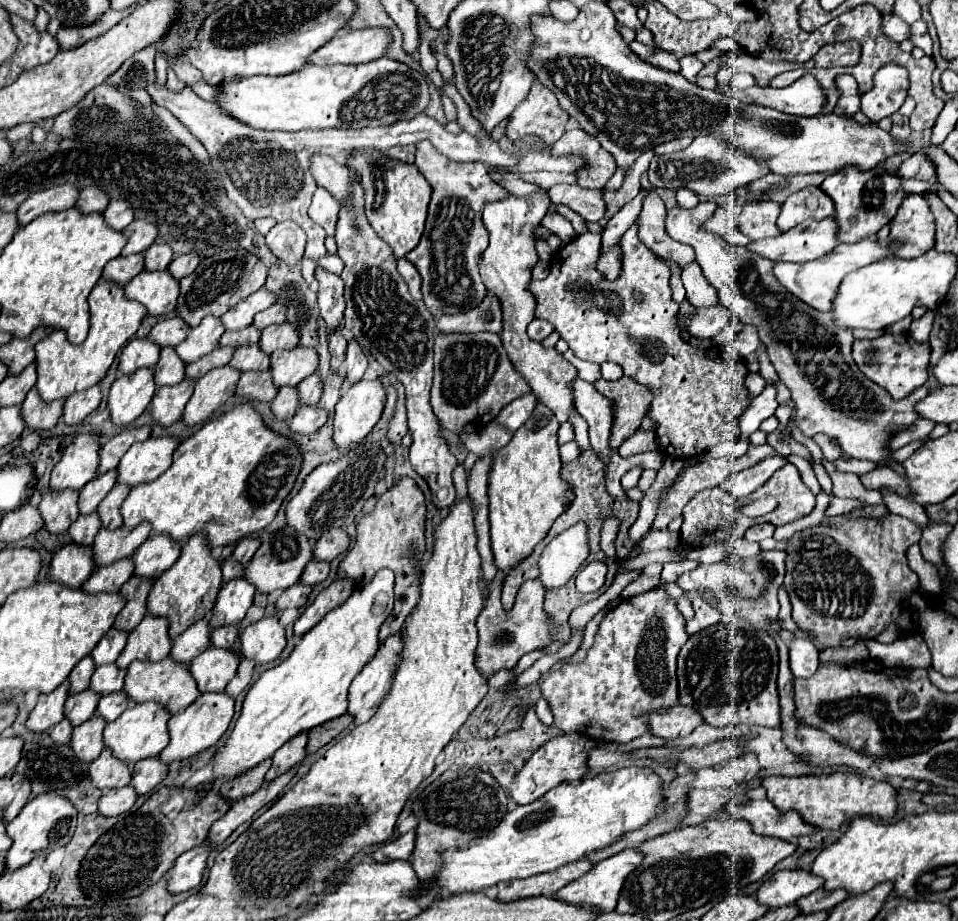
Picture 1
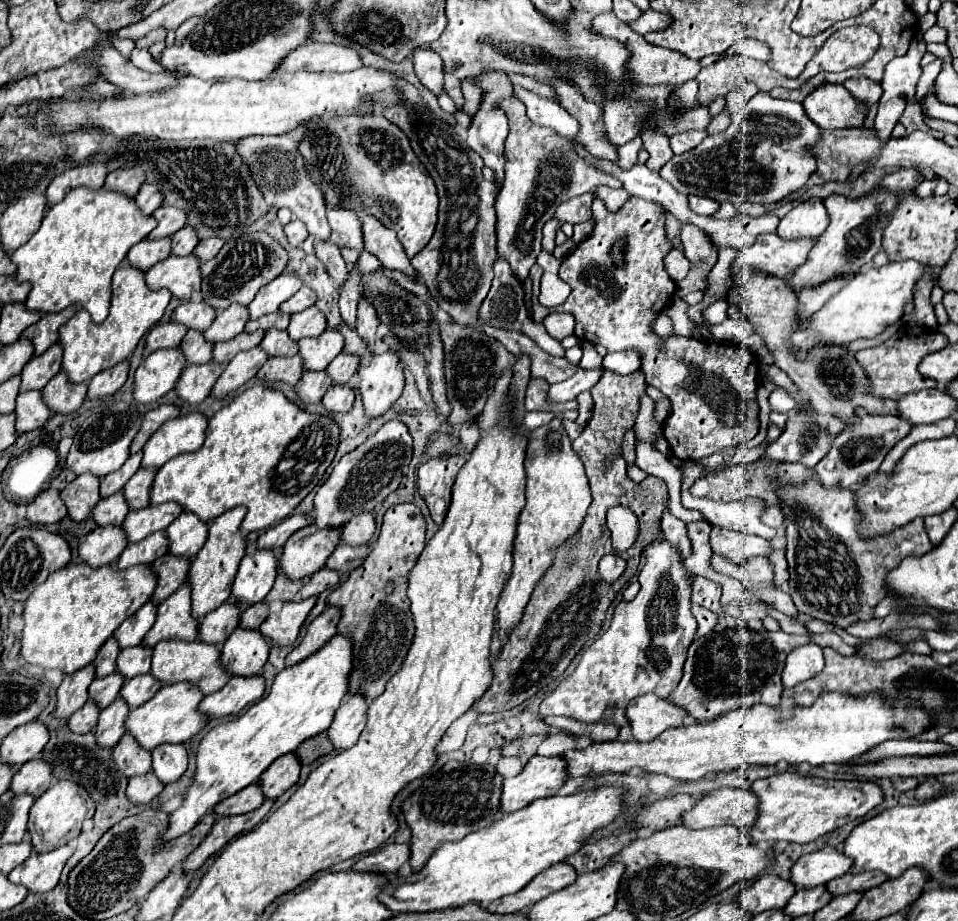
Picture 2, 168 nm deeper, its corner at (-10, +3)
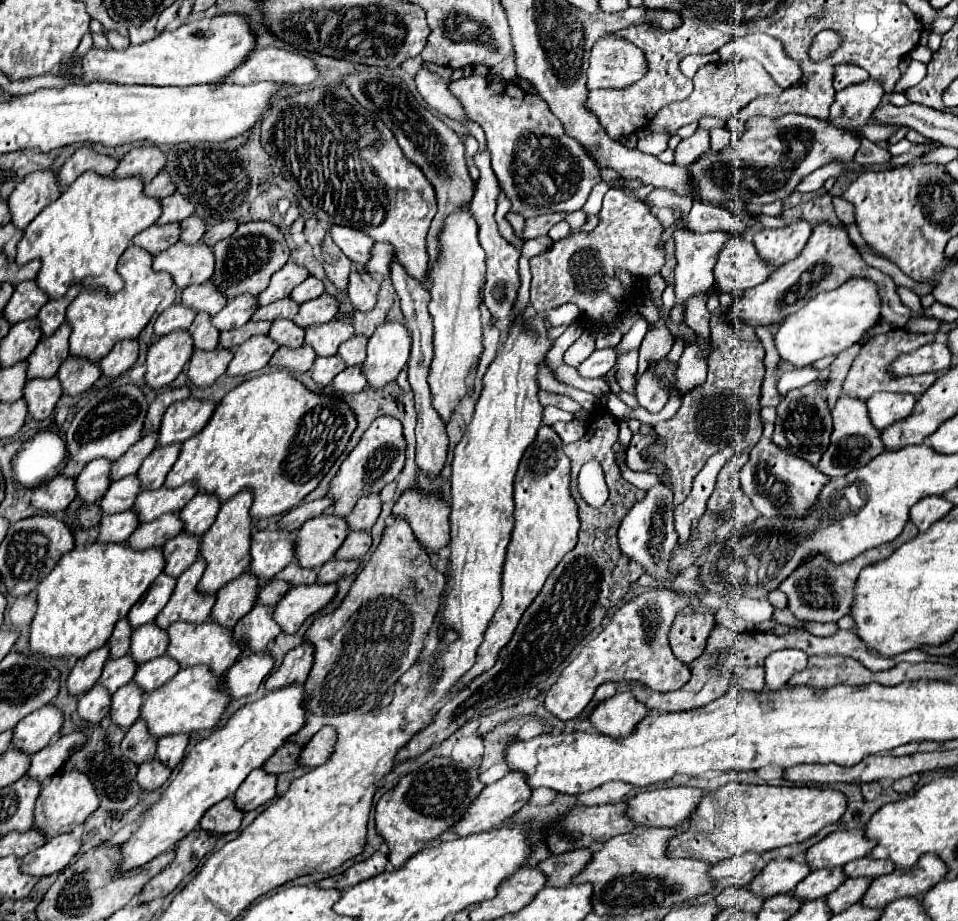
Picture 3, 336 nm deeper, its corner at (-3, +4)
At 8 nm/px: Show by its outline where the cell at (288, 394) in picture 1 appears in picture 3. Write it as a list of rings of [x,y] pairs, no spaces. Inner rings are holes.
[[[328,356],[328,358],[316,358],[312,366],[312,380],[324,388],[328,386],[336,374],[340,374],[346,368],[346,364],[338,356]]]

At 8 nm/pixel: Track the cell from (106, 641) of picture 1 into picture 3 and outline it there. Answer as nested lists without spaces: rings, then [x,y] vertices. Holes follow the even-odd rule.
[[[160,574],[150,590],[140,598],[140,602],[136,602],[136,606],[130,610],[128,614],[128,622],[132,628],[140,628],[144,624],[154,622],[154,618],[158,616],[158,612],[166,606],[172,590],[174,590],[176,580],[174,578],[166,578],[166,574]]]

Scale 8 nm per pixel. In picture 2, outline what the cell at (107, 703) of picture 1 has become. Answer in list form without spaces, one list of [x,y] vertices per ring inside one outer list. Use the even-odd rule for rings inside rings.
[[[149,673],[135,675],[133,679],[129,679],[123,685],[121,697],[127,701],[127,705],[131,709],[135,709],[137,705],[143,705],[145,701],[149,701],[161,687],[163,687],[163,683],[157,683],[157,679],[153,679],[153,675],[149,675]]]

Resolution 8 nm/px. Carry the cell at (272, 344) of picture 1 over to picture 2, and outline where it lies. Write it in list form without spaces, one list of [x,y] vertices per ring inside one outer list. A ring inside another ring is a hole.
[[[309,307],[297,315],[291,315],[289,323],[289,337],[303,339],[303,337],[317,337],[327,329],[327,319],[317,307]]]

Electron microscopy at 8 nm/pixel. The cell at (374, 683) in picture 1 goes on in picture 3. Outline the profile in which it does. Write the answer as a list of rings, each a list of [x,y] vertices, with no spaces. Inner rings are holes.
[[[322,726],[310,742],[306,742],[302,758],[300,758],[300,766],[320,766],[324,764],[330,754],[334,752],[334,746],[338,742],[336,736],[336,728],[334,726]]]

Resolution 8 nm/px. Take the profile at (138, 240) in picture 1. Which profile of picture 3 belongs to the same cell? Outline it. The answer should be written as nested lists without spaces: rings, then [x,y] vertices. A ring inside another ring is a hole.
[[[174,192],[172,196],[162,200],[162,214],[158,218],[156,224],[170,224],[170,222],[182,222],[184,218],[192,216],[194,206],[190,206],[190,202],[186,202],[186,198],[178,192]]]

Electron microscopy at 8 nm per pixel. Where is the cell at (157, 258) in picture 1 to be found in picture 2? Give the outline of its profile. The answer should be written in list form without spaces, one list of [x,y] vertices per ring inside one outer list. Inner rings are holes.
[[[185,225],[181,231],[177,231],[173,235],[173,253],[175,255],[189,255],[197,247],[197,243],[199,243],[197,233],[193,231],[193,227]]]

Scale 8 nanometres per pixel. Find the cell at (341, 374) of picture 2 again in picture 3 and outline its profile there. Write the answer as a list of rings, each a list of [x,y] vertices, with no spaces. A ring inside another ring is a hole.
[[[352,336],[338,348],[338,356],[346,362],[346,366],[358,366],[366,358],[366,342],[368,338],[364,336]]]

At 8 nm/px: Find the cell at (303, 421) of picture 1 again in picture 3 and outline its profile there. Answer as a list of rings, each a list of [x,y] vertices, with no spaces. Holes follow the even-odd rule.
[[[362,366],[346,368],[332,380],[334,392],[344,394],[344,396],[360,392],[360,390],[364,390],[364,386],[366,386],[366,378],[362,378]]]

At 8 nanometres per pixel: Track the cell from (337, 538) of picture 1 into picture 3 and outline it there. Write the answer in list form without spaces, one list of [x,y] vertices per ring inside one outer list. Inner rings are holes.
[[[378,494],[360,498],[356,502],[352,514],[346,518],[348,528],[350,530],[366,530],[366,532],[370,532],[376,518],[378,518],[378,514],[380,514],[380,498],[378,498]]]

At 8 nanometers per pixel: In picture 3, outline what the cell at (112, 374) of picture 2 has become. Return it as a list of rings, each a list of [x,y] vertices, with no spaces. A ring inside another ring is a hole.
[[[126,340],[118,342],[102,360],[100,360],[100,372],[106,378],[118,378],[122,372],[126,372],[138,358],[138,340]]]

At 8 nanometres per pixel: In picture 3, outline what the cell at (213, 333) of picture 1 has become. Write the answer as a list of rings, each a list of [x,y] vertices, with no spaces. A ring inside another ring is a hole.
[[[250,294],[236,296],[234,300],[228,300],[228,304],[216,316],[212,316],[212,326],[216,326],[218,330],[240,328],[250,320],[250,314],[256,308],[258,306],[254,302],[254,296],[250,296]]]

